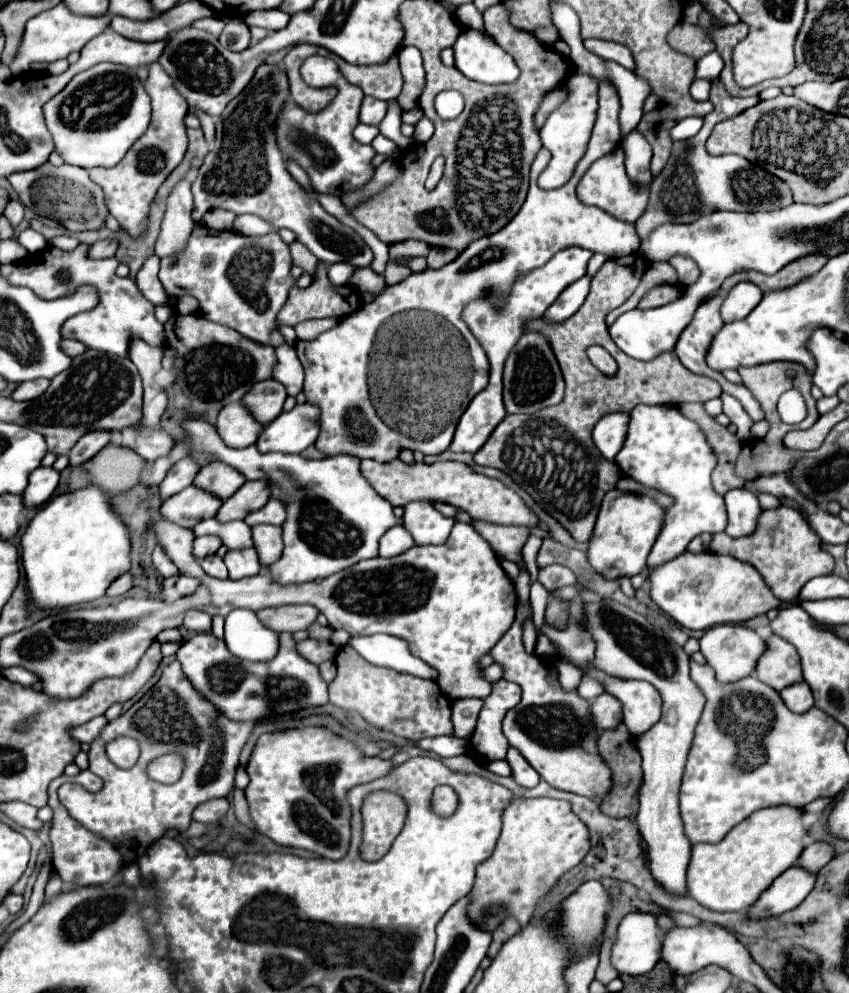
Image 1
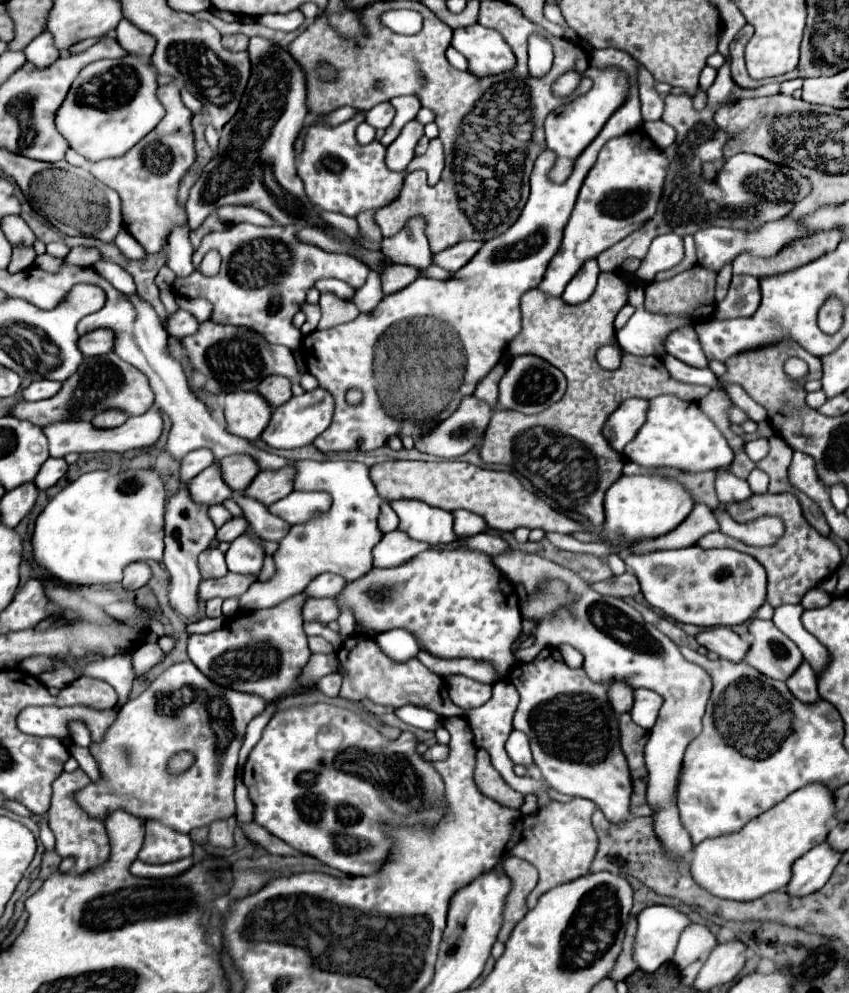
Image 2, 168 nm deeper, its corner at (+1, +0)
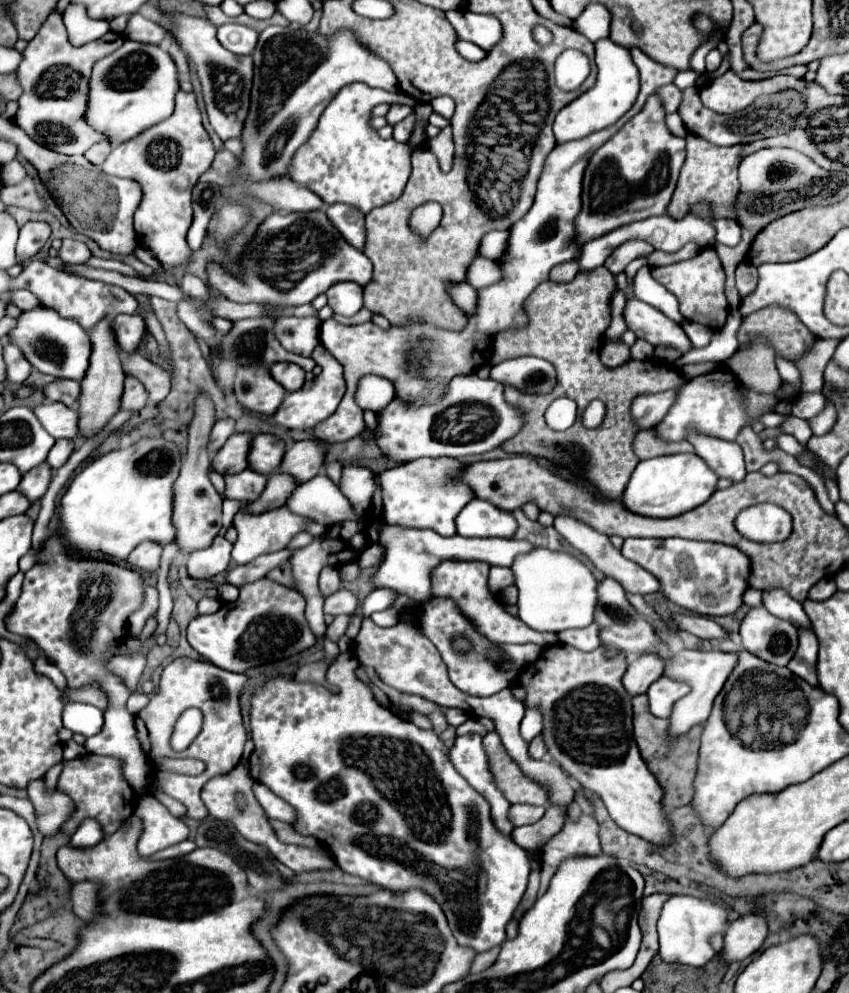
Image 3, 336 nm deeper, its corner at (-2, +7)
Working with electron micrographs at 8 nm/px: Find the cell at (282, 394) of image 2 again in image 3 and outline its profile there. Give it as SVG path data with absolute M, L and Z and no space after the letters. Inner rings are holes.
M275 363L269 367L271 371L271 377L283 385L287 391L295 391L295 389L301 389L301 385L305 383L305 371L295 365L295 363Z

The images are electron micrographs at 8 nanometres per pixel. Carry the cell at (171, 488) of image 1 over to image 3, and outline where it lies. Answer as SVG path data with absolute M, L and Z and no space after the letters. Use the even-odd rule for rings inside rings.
M221 419L213 425L211 435L209 435L209 451L211 453L217 453L225 445L225 441L233 435L233 427L235 427L233 419Z

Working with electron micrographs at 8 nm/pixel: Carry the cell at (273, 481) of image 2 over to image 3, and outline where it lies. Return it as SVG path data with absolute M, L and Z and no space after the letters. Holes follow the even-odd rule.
M305 439L297 441L291 449L285 451L283 461L277 471L289 473L297 483L305 483L311 477L321 473L321 465L325 459L325 445Z

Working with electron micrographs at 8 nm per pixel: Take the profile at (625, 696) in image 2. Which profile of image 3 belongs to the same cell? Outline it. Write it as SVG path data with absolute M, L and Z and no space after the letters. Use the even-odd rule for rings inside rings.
M641 655L637 661L629 663L623 675L623 687L629 697L645 693L649 685L661 677L663 665L663 659L657 655Z

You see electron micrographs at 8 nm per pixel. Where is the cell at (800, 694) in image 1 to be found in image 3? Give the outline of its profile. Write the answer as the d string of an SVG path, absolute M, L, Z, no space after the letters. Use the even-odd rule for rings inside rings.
M799 629L799 649L795 657L789 661L789 671L801 677L803 681L809 681L809 685L819 685L817 683L817 637L811 629Z

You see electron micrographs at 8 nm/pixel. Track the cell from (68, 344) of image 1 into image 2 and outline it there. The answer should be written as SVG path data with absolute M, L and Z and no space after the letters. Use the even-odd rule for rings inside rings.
M100 328L80 336L78 340L84 356L102 356L114 350L114 332L110 328Z

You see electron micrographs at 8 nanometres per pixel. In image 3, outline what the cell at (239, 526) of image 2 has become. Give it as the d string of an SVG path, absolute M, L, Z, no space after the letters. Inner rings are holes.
M273 473L267 481L265 491L261 493L261 497L253 503L247 505L247 513L255 515L255 513L265 513L267 509L275 509L275 507L283 507L287 497L291 495L291 491L297 487L297 483L293 481L293 477L285 475L285 473Z

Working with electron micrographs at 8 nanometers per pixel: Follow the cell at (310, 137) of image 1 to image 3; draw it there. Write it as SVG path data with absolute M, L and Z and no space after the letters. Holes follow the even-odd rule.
M365 83L347 85L325 107L309 141L297 149L289 167L291 179L317 193L329 205L347 203L363 213L395 201L409 179L411 155L407 145L393 139L381 139L369 127L371 107L379 103L415 105L417 101L405 93L389 93Z

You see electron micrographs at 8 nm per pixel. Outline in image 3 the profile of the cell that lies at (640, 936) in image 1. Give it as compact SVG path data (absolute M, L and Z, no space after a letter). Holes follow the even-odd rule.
M675 895L665 901L661 917L657 921L659 931L659 955L665 963L685 963L693 967L703 967L715 951L709 945L713 933L725 933L727 929L727 911L707 899L695 899L687 895Z

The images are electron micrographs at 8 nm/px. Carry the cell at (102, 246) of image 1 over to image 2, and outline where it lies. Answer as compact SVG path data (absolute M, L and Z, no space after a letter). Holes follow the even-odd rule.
M82 246L70 248L68 256L64 258L66 264L72 264L72 266L86 266L86 268L94 266L98 260L100 260L100 252L98 252L96 248L82 248Z

